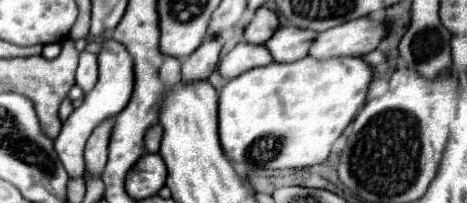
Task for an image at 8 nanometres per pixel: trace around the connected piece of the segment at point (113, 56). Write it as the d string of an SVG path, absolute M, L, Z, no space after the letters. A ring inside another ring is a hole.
M106 39L102 43L102 51L98 55L98 65L100 65L100 77L94 89L86 95L82 107L78 107L70 119L62 125L60 135L54 141L54 149L58 159L62 161L62 165L66 167L66 173L70 179L82 177L84 175L84 147L88 137L92 135L92 131L106 119L116 117L130 101L132 97L132 87L134 87L134 61L128 55L126 47L114 39Z

